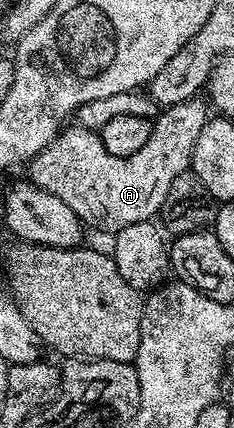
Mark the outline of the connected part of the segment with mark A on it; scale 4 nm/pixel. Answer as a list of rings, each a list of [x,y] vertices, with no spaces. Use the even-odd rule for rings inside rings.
[[[200,97],[190,98],[187,102],[162,109],[153,122],[147,144],[139,148],[137,155],[132,154],[124,160],[111,156],[111,152],[103,148],[100,133],[80,128],[62,129],[57,139],[28,163],[28,181],[51,192],[51,196],[59,196],[59,200],[68,204],[71,212],[75,212],[89,228],[94,226],[97,230],[116,232],[131,224],[156,219],[175,176],[190,169],[195,140],[199,140],[199,132],[203,132],[207,120],[206,103],[201,101]],[[144,158],[145,170],[121,170],[123,162],[125,166],[133,166]]]

